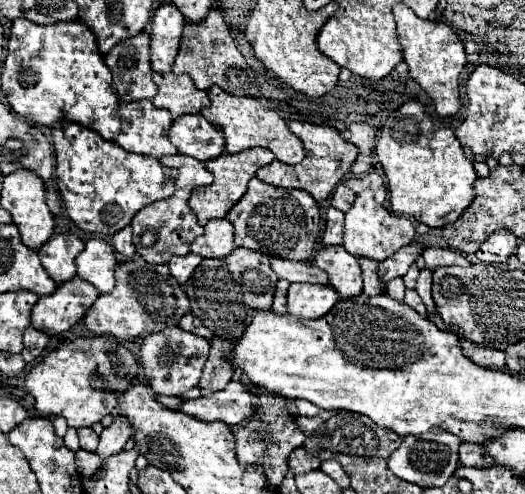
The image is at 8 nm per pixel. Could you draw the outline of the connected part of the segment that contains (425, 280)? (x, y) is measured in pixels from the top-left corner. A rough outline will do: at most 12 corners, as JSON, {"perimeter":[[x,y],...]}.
{"perimeter":[[420,270],[416,292],[426,304],[428,312],[434,312],[430,286],[432,270]]}

